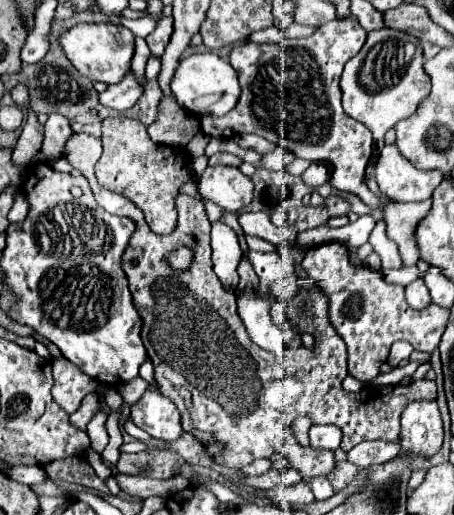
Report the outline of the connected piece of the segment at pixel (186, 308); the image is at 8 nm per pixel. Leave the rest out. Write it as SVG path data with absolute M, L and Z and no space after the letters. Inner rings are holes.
M82 132L82 134L72 134L72 136L70 136L68 140L66 140L66 146L64 146L64 152L62 152L62 156L64 156L64 158L66 158L66 160L70 162L70 164L72 164L72 168L80 170L80 172L82 172L82 176L86 176L86 180L90 182L90 186L92 186L92 192L94 192L94 196L96 196L96 202L98 202L98 204L100 204L100 206L102 206L102 208L104 208L106 212L110 212L110 214L116 214L116 216L128 216L128 218L136 220L136 232L132 234L132 238L130 238L130 242L128 242L128 246L126 246L126 250L124 250L124 260L122 260L122 266L124 266L124 274L126 274L126 278L128 278L128 288L130 288L130 292L132 292L132 300L134 300L134 306L136 306L136 310L138 310L138 314L140 314L140 318L142 318L142 340L144 340L144 346L146 346L146 350L148 350L148 358L152 360L152 366L154 366L154 378L156 378L156 384L158 384L158 390L160 390L160 392L162 392L164 396L168 396L168 398L170 398L170 400L172 400L172 402L174 402L174 404L178 406L178 410L182 412L182 426L184 426L184 430L186 430L188 434L192 434L192 436L194 436L194 438L196 438L196 440L198 440L198 442L200 442L202 446L208 446L210 442L218 442L218 444L222 444L222 446L224 446L224 450L222 450L220 454L214 454L214 456L210 456L210 458L212 458L212 462L216 462L216 464L222 464L222 466L226 466L226 468L234 468L234 470L240 470L242 466L250 464L250 462L252 462L252 460L256 460L256 458L266 458L266 460L272 460L272 462L274 462L274 460L280 460L280 458L288 458L288 462L290 462L290 468L294 468L294 470L298 470L298 472L302 474L302 482L308 482L308 480L310 480L310 478L314 478L314 476L328 476L328 474L330 474L330 472L332 472L332 470L336 468L336 464L334 464L336 460L334 460L334 452L330 452L330 450L316 450L316 448L312 448L312 446L300 446L300 444L296 446L296 442L298 442L298 440L296 440L296 438L294 438L294 434L292 434L292 422L294 422L296 418L300 418L300 416L306 416L306 414L308 414L308 416L312 418L312 422L314 422L314 424L336 424L336 426L340 426L340 430L342 430L342 434L344 434L344 436L342 436L342 450L352 450L352 446L356 446L356 444L360 444L360 442L364 442L364 440L384 440L384 442L396 440L396 438L398 438L398 434L400 434L400 414L402 414L402 410L406 408L406 404L408 404L408 402L414 402L414 400L434 400L434 398L436 398L436 384L434 384L432 380L426 380L426 378L422 378L422 380L416 380L416 382L412 382L412 384L406 384L406 386L404 386L404 384L398 384L398 386L370 386L370 388L364 388L364 390L362 390L362 392L358 392L358 394L348 394L348 392L344 392L340 384L342 384L342 380L344 380L344 376L346 376L346 346L342 344L342 338L340 338L340 336L336 334L336 330L332 330L332 324L330 324L330 320L328 320L328 298L326 298L326 296L322 294L322 290L320 290L320 288L316 286L316 282L312 282L312 280L308 280L308 282L312 284L312 290L310 290L310 292L306 292L306 290L298 288L298 292L296 292L296 296L294 296L294 304L296 304L296 310L298 310L298 316L300 316L300 326L302 326L302 330L304 330L304 332L310 332L310 334L316 334L316 350L312 350L312 352L310 352L310 350L308 350L308 348L305 348L304 346L300 346L300 348L289 348L288 344L286 344L286 336L288 336L288 332L295 331L291 328L291 325L286 316L286 303L284 301L279 301L275 298L272 300L270 310L278 310L278 314L284 314L284 318L286 318L286 322L284 322L282 326L277 326L277 328L281 328L284 333L282 339L282 342L285 345L284 356L279 357L279 343L281 342L275 344L274 347L274 341L272 340L272 350L267 350L268 352L274 353L277 356L277 358L276 356L274 356L274 354L268 354L266 350L258 348L258 346L256 346L256 343L250 340L250 336L248 336L248 332L246 332L246 328L244 328L244 324L242 324L242 320L240 320L240 316L238 316L238 312L236 312L236 296L234 296L232 292L228 292L228 290L224 290L224 288L222 288L222 284L220 284L218 276L216 276L216 274L214 274L214 270L212 270L212 260L210 260L210 220L208 220L208 216L206 216L206 210L204 210L204 204L202 204L202 200L200 200L198 196L178 194L178 226L176 226L176 230L174 230L172 234L168 234L168 236L158 236L158 234L154 234L154 232L150 230L150 226L148 226L148 224L146 224L146 220L142 218L142 210L138 210L138 208L136 208L136 206L134 206L132 202L128 202L128 200L126 200L124 196L120 196L120 194L116 194L116 192L110 192L110 190L102 188L102 186L100 186L100 184L96 182L96 176L94 176L94 164L96 164L96 160L100 158L100 154L102 154L102 142L100 142L100 138L94 138L92 134L84 134L84 132ZM182 244L190 246L190 248L192 248L192 250L194 250L196 254L194 254L194 262L192 262L190 270L188 270L188 272L182 272L182 274L178 274L178 272L174 272L174 270L172 270L172 268L170 268L170 266L166 264L166 260L164 260L164 258L166 258L166 254L168 254L170 250L174 250L176 246L182 246ZM306 296L310 298L310 318L306 318L306 316L302 314L302 298L306 298Z

